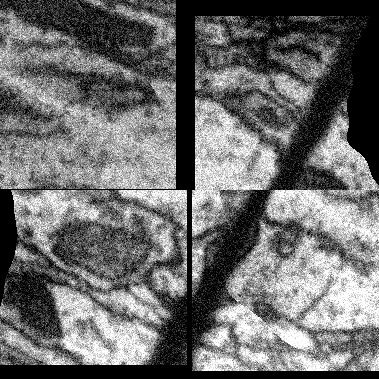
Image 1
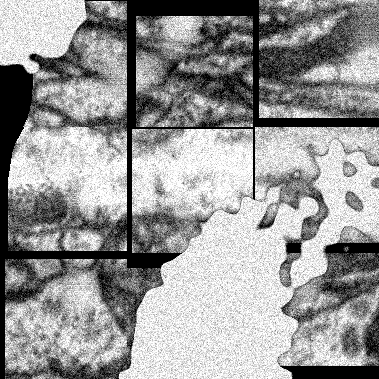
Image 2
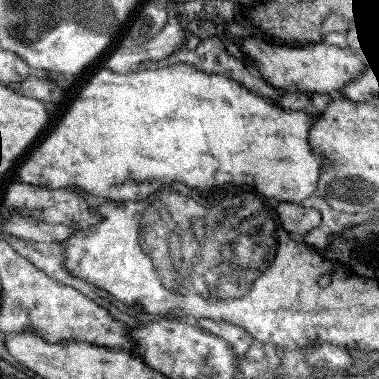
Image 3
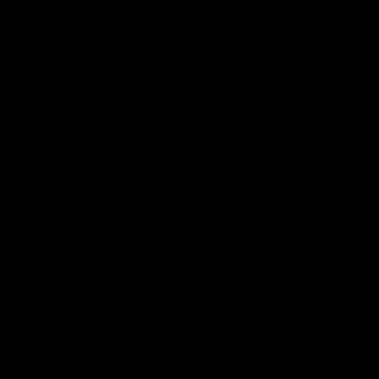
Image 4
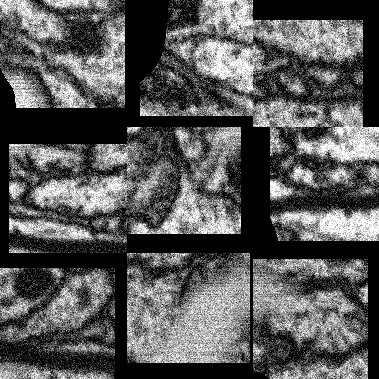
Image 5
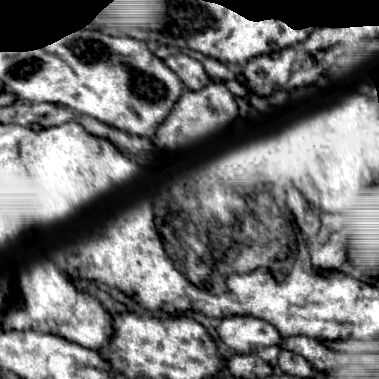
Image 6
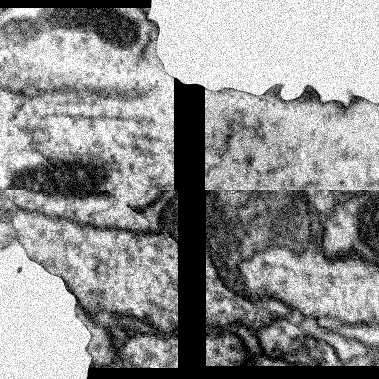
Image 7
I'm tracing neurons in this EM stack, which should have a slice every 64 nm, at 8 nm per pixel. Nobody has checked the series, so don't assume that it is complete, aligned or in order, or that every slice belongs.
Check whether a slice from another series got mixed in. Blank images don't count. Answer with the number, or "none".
none

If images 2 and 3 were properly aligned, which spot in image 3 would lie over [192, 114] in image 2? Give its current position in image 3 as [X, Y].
[211, 59]

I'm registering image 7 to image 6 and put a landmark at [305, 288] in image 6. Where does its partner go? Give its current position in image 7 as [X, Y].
[323, 267]

